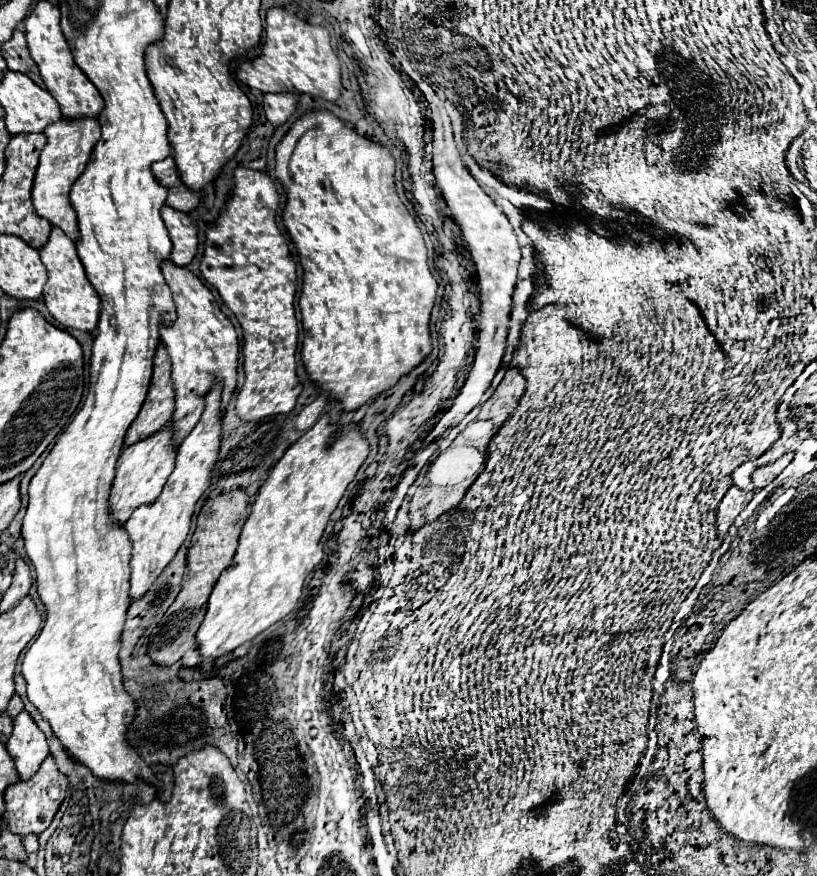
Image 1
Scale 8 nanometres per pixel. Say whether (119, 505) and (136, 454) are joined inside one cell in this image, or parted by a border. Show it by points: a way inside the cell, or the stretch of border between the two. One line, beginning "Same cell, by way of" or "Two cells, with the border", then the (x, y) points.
Same cell, by way of (121, 503)

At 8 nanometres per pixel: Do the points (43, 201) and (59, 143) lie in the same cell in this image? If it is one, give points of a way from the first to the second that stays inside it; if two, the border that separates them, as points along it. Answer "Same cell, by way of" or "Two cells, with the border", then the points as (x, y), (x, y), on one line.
Same cell, by way of (57, 176)

